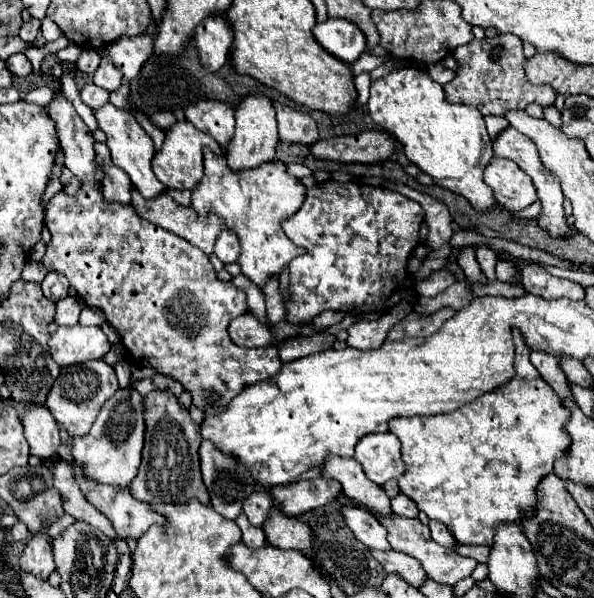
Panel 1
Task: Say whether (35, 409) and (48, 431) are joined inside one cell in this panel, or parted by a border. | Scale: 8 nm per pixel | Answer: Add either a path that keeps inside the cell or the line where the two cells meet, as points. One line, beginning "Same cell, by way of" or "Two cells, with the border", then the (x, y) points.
Same cell, by way of (42, 420)

